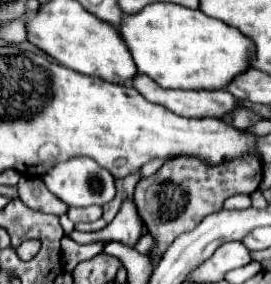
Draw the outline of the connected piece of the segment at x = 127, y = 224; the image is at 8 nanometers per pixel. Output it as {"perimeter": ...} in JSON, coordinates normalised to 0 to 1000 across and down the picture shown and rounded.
{"perimeter":[[[454,708],[446,743],[395,799],[343,820],[269,813],[255,835],[299,863],[351,856],[351,849],[439,849],[469,870],[498,870],[498,856],[520,835],[520,778],[506,757],[506,729],[491,722],[491,708]]]}

